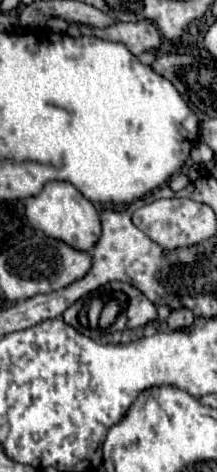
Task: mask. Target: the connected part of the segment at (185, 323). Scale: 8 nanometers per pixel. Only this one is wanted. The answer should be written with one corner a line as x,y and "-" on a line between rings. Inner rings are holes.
181,310
181,312
171,312
171,316
167,320
167,326
171,330
189,330
193,326
193,322
195,322
193,312

